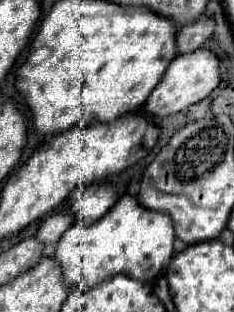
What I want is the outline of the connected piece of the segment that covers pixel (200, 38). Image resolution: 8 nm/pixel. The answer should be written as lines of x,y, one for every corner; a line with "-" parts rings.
201,16
197,22
179,28
177,32
177,54
187,54
203,48
203,44
213,34
213,20

